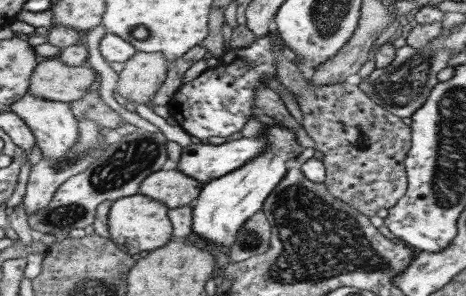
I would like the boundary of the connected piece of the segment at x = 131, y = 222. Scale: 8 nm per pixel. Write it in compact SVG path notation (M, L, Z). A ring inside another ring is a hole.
M140 194L116 199L111 202L107 213L109 239L120 251L129 256L141 251L153 252L166 245L173 236L167 211L168 208L161 202Z

